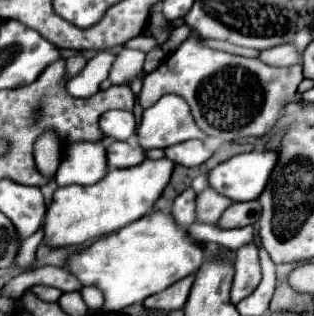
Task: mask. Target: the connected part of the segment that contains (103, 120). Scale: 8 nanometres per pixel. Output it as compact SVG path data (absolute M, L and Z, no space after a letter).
M106 111L100 117L100 129L108 139L126 141L136 133L136 121L132 111Z

